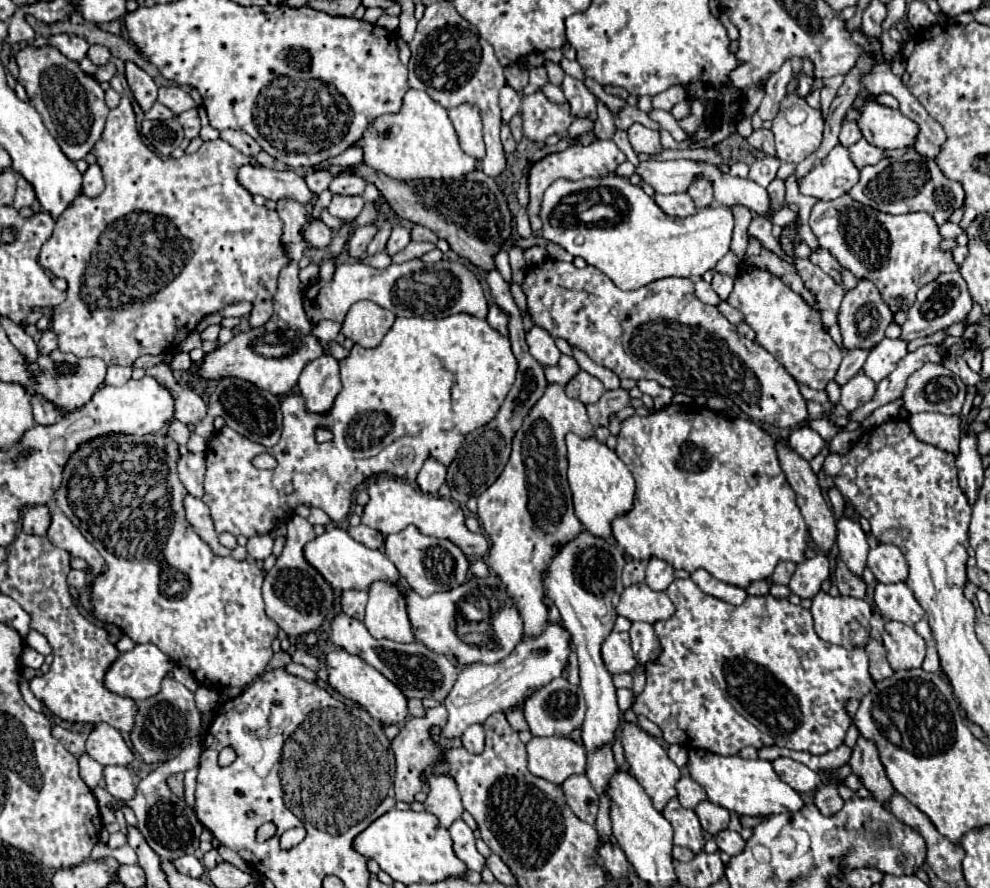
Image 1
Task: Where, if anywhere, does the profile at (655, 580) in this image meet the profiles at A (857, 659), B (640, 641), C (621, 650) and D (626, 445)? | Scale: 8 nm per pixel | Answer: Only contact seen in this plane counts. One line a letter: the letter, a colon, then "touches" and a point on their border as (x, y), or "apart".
A: touches (670, 584)
B: apart
C: apart
D: touches (661, 559)

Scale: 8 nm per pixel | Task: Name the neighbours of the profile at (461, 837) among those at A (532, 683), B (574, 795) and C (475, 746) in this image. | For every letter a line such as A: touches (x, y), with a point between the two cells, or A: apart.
A: apart
B: apart
C: apart

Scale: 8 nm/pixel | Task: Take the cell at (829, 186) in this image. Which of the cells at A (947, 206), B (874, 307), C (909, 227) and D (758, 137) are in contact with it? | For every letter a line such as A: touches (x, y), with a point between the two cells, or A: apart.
A: touches (855, 183)
B: apart
C: touches (834, 198)
D: apart

